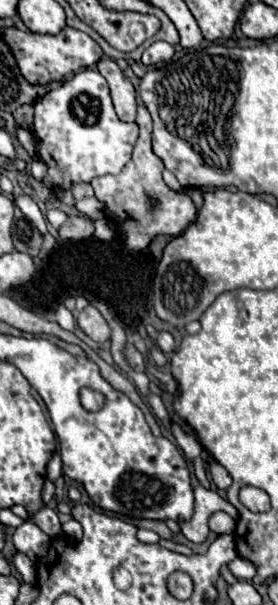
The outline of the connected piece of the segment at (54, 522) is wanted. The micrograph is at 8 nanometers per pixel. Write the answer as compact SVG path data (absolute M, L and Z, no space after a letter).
M48 506L40 508L36 514L30 514L30 518L28 518L28 520L30 520L30 522L34 522L40 530L44 530L50 538L56 538L56 536L60 536L60 534L62 534L58 514L56 514L52 508L48 508Z

